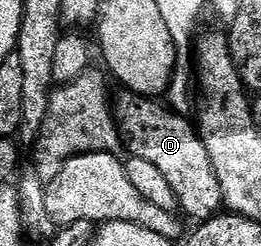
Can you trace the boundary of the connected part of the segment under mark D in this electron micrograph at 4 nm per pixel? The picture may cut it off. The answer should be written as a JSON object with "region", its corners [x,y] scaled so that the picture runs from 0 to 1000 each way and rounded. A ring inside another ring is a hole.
{"region":[[[471,378],[479,386],[444,390],[441,402],[441,480],[448,512],[464,520],[467,569],[487,585],[490,610],[510,630],[548,638],[563,654],[579,654],[579,671],[609,683],[609,703],[625,703],[625,720],[640,720],[640,736],[655,752],[655,768],[670,768],[678,789],[678,841],[690,846],[713,878],[755,890],[739,898],[782,898],[816,886],[851,854],[854,813],[847,805],[847,756],[839,752],[839,720],[824,703],[824,671],[808,663],[808,622],[793,622],[793,589],[778,589],[759,520],[739,516],[693,467],[674,467],[659,431],[628,435],[617,411],[586,394],[552,386],[517,386],[506,378]]]}

